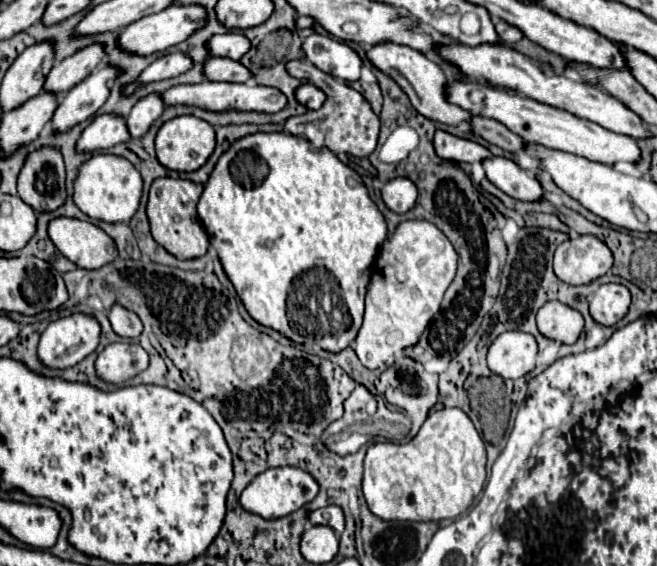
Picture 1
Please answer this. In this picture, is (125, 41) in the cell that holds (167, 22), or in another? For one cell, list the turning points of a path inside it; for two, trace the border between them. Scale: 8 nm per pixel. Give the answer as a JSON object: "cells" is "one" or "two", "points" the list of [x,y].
{"cells":"one","points":[[158,21]]}

